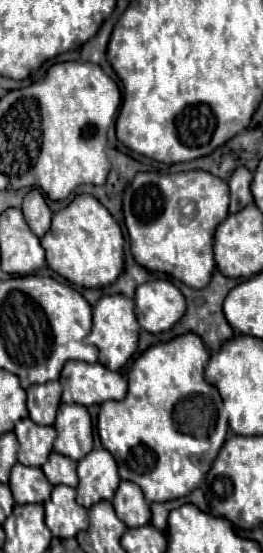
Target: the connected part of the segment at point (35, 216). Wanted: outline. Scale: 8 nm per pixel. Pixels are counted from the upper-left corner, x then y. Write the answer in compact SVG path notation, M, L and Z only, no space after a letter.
M32 189L24 197L22 213L24 213L24 219L26 219L28 227L32 229L32 233L36 233L38 237L44 237L44 233L50 229L52 211L48 209L48 205L46 205L46 201L38 189Z

